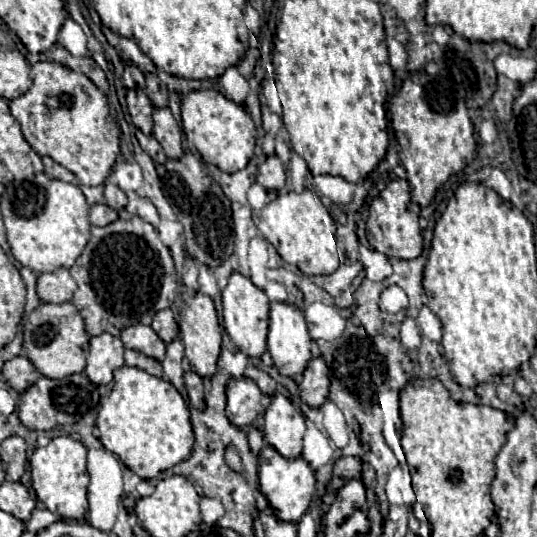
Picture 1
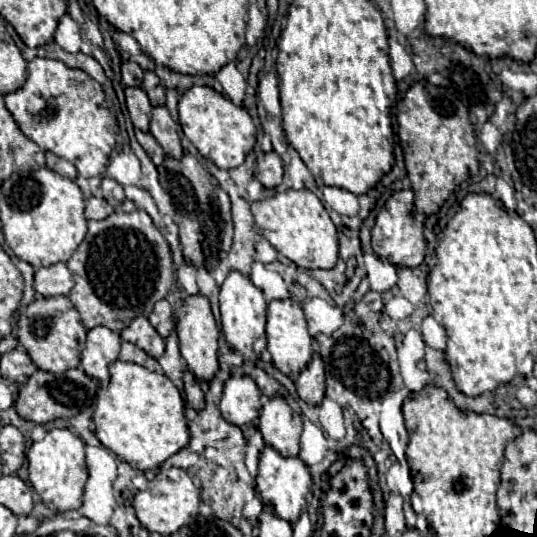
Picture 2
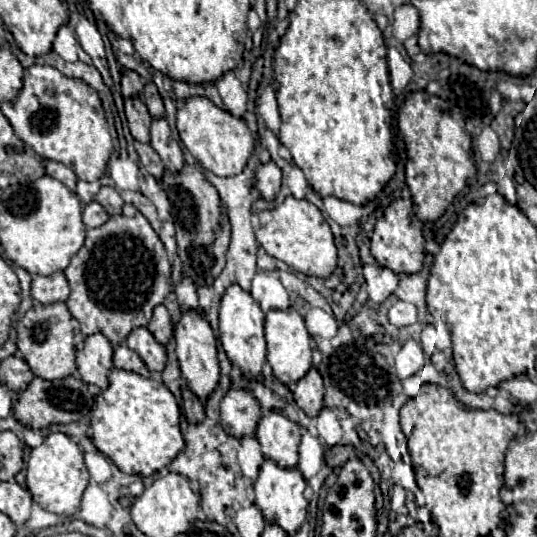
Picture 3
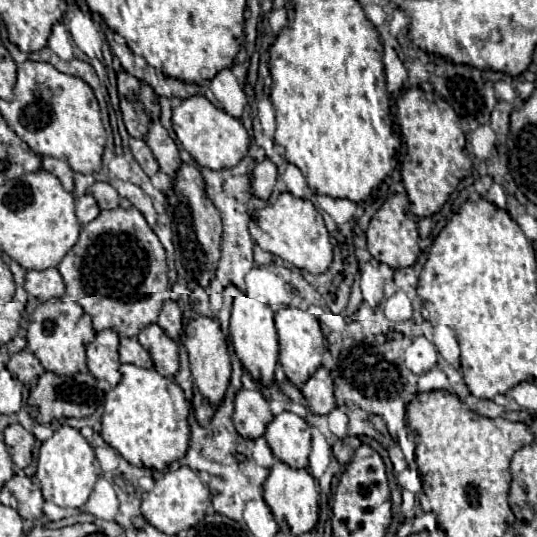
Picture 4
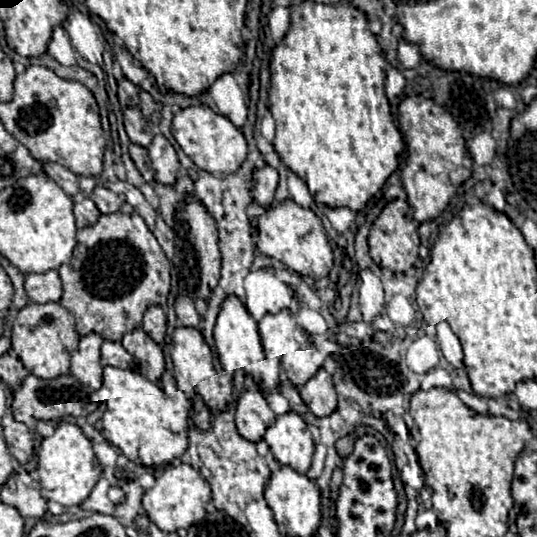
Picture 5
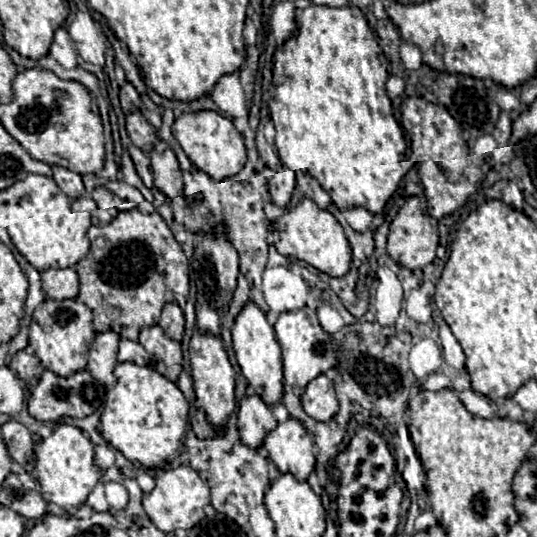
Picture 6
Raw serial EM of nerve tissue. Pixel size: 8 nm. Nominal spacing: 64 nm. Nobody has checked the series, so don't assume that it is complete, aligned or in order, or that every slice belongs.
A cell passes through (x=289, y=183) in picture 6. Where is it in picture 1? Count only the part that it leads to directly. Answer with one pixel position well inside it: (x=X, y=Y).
(x=271, y=175)

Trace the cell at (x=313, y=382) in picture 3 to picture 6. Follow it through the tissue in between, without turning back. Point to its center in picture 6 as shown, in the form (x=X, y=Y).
(x=319, y=402)

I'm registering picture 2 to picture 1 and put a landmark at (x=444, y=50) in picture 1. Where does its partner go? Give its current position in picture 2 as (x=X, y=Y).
(x=447, y=57)

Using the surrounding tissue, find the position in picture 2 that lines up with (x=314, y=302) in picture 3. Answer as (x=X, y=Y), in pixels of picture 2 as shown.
(x=316, y=296)

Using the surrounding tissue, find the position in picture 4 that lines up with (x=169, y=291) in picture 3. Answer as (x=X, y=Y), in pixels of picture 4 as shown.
(x=163, y=285)

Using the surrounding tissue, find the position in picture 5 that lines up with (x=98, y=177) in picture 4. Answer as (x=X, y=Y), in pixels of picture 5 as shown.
(x=97, y=180)

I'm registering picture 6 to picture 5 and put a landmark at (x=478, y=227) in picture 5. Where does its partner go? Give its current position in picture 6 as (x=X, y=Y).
(x=495, y=223)

